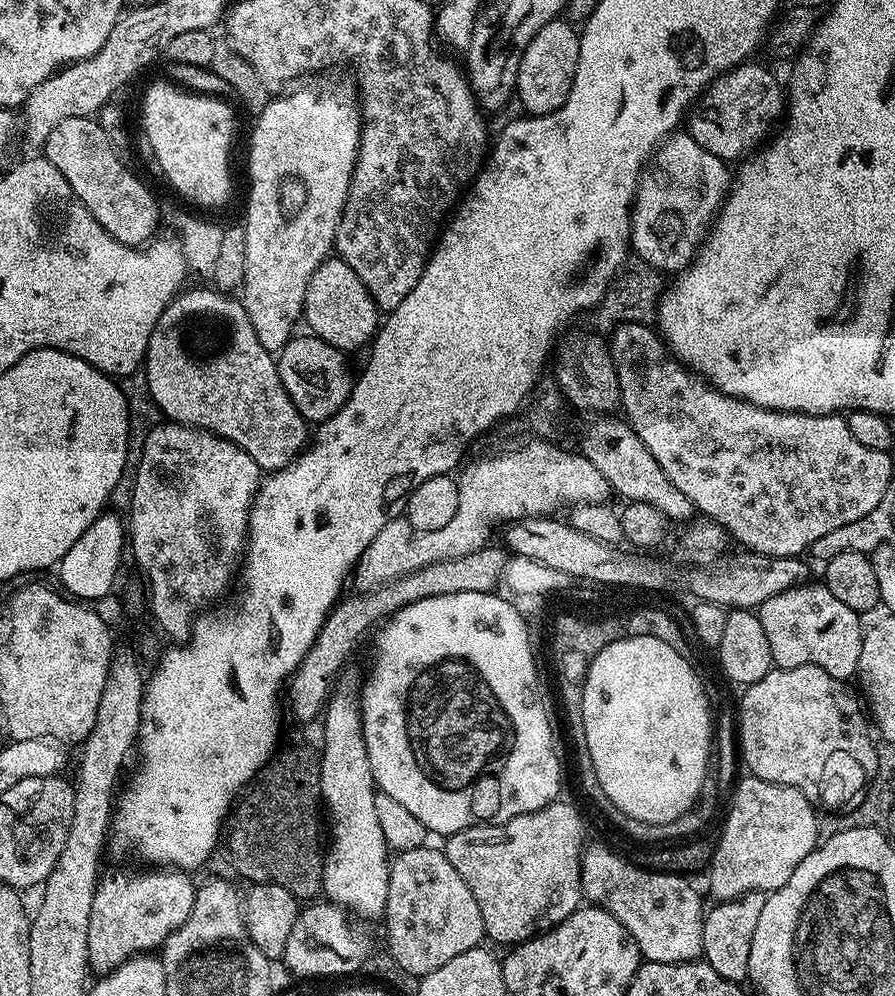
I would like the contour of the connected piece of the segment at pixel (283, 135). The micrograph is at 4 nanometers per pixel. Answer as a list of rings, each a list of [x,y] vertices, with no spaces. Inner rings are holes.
[[[328,80],[313,88],[296,88],[277,100],[269,99],[255,117],[252,141],[248,144],[248,209],[242,218],[245,230],[242,303],[258,342],[270,350],[285,348],[293,339],[296,323],[299,325],[302,320],[310,278],[321,262],[329,259],[336,243],[338,222],[360,145],[358,88],[348,80]]]

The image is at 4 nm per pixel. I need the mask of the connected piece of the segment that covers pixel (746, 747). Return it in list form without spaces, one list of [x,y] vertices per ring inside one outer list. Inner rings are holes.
[[[809,664],[806,666],[794,666],[793,668],[773,667],[772,671],[766,674],[766,678],[747,685],[743,689],[744,697],[740,700],[740,714],[738,710],[738,748],[740,752],[741,750],[744,751],[744,764],[748,767],[747,771],[751,775],[757,776],[760,780],[797,788],[817,809],[823,810],[825,808],[828,812],[844,814],[853,808],[857,808],[863,802],[865,792],[869,791],[870,785],[877,779],[878,765],[876,754],[878,748],[875,743],[872,745],[872,736],[868,733],[870,724],[866,719],[865,709],[862,707],[860,700],[860,704],[856,701],[855,694],[847,688],[848,686],[845,681],[826,674],[826,670],[822,670],[818,666],[810,666]]]

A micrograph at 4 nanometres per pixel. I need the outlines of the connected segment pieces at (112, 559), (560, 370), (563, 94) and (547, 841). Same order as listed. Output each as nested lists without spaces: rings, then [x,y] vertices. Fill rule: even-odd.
[[[101,514],[95,522],[88,527],[66,550],[66,554],[59,562],[60,580],[64,583],[63,591],[69,597],[75,598],[80,602],[93,602],[103,595],[111,593],[116,580],[116,571],[120,568],[120,555],[126,552],[126,524],[123,519],[116,516]]]
[[[590,330],[581,336],[572,336],[562,344],[554,352],[554,379],[560,385],[565,401],[584,412],[596,412],[592,414],[615,413],[621,407],[621,402],[618,371],[615,370],[614,358],[611,357],[609,341]]]
[[[557,18],[542,26],[534,38],[530,38],[530,46],[522,53],[522,62],[516,75],[515,95],[520,96],[520,104],[525,113],[533,116],[550,114],[566,102],[572,89],[574,74],[578,70],[578,54],[580,53],[580,32],[572,29],[564,21]]]
[[[553,802],[547,804],[542,810],[534,810],[530,814],[522,814],[518,818],[508,820],[505,824],[476,824],[473,828],[467,828],[461,832],[447,837],[443,841],[443,852],[450,860],[451,865],[469,886],[474,898],[477,899],[478,909],[482,914],[482,922],[484,923],[484,935],[488,940],[492,939],[496,944],[508,944],[507,946],[515,946],[530,940],[534,936],[539,936],[541,932],[547,932],[550,928],[555,928],[560,924],[571,912],[575,912],[582,904],[582,893],[580,890],[580,857],[584,855],[586,847],[586,839],[584,840],[584,820],[580,817],[580,812],[572,804],[560,804],[561,802]]]

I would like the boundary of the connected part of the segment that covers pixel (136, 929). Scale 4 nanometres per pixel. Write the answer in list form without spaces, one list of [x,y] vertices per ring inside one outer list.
[[[164,866],[147,870],[149,872],[105,871],[99,877],[88,923],[88,967],[93,973],[111,972],[131,956],[159,949],[170,933],[190,918],[197,889],[188,877],[191,875]]]

